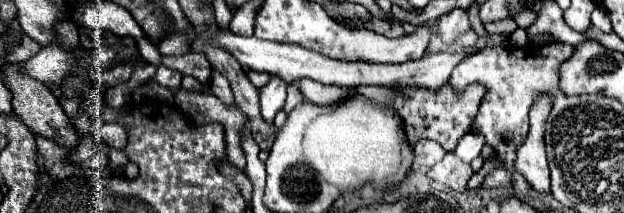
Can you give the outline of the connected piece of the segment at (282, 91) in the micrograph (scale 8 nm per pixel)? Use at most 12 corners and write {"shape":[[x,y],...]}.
{"shape":[[276,76],[260,88],[260,114],[268,124],[284,108],[287,85]]}

